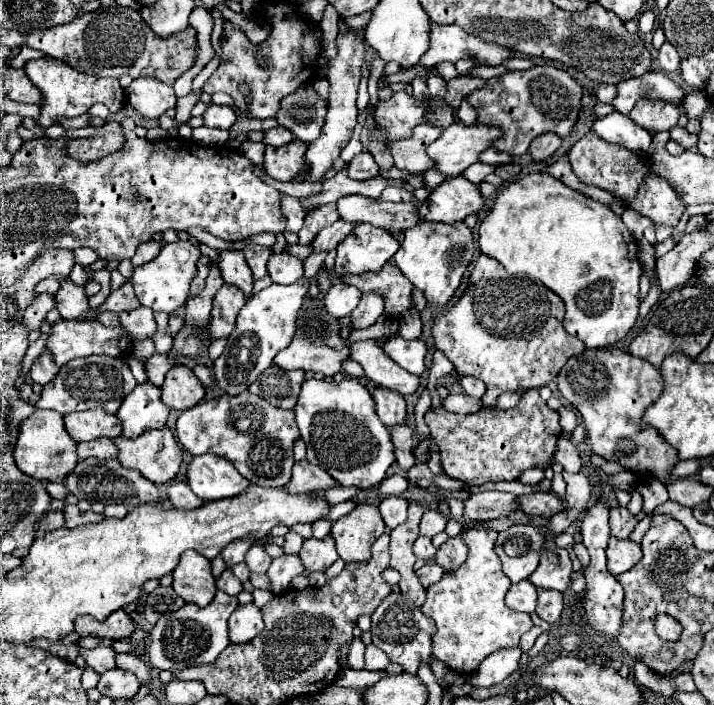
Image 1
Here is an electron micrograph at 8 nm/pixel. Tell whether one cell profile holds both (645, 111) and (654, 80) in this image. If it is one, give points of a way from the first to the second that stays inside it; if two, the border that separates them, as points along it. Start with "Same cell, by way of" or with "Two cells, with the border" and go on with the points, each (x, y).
Two cells, with the border (629, 116), (629, 113), (635, 108), (635, 105), (642, 100), (661, 100), (664, 101), (666, 104), (676, 105), (676, 108), (682, 108)

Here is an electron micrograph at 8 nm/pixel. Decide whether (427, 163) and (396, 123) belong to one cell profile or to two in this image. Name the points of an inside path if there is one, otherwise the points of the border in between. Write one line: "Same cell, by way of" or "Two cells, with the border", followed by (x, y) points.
Two cells, with the border (375, 127), (387, 133), (388, 140), (395, 142), (407, 140), (409, 137), (412, 137), (417, 125), (427, 123)

